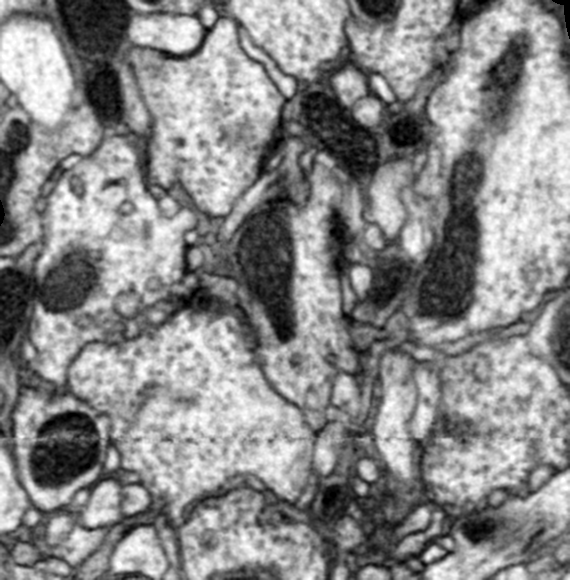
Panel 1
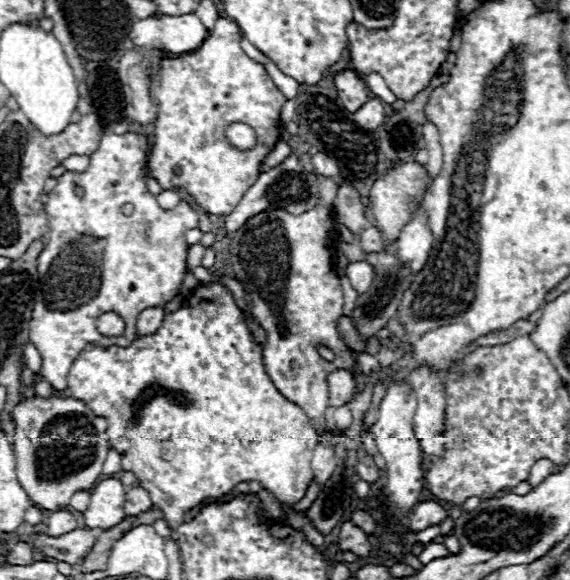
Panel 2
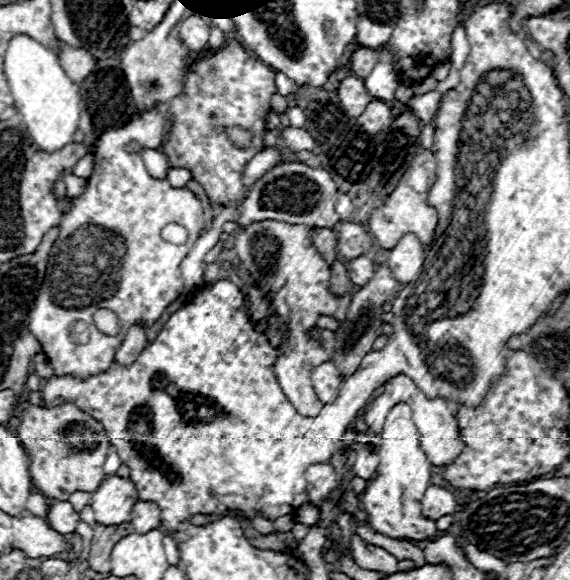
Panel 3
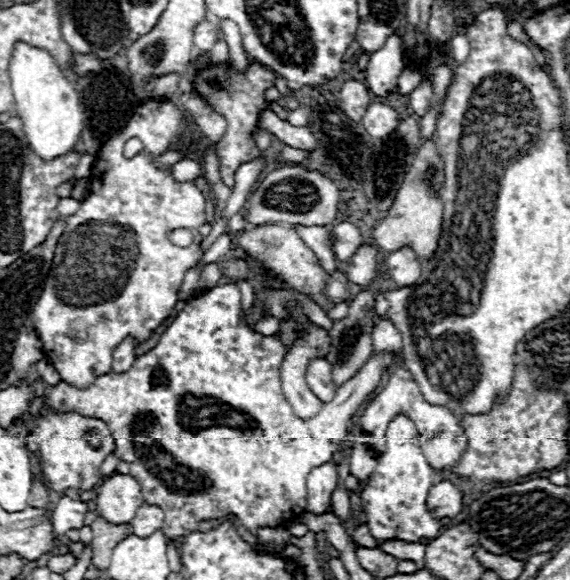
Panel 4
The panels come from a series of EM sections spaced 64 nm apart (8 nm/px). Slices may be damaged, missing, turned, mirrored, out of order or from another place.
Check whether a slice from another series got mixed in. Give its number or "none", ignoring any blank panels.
none

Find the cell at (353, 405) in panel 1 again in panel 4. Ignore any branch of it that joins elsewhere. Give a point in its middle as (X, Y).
(319, 371)

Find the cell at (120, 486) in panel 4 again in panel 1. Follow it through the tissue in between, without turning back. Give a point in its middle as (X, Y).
(104, 507)

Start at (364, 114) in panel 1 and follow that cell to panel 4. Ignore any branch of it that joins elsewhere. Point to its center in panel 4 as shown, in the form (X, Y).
(381, 121)

